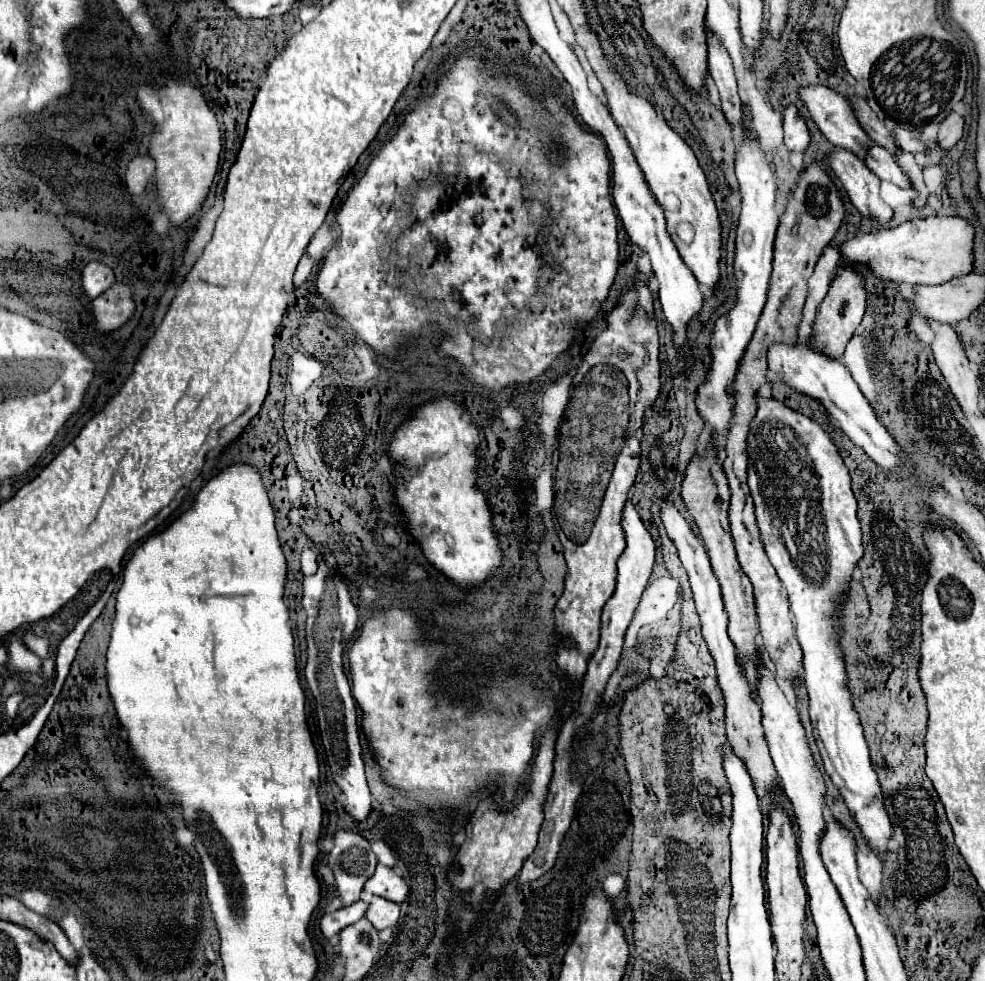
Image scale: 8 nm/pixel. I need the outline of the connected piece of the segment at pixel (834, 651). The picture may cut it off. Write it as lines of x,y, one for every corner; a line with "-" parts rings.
757,394
757,412
749,424
747,456
749,456
747,486
753,496
759,534
765,544
769,562
773,564
773,568
779,574
779,580
785,584
789,592
791,610
797,618
797,640
803,650
805,686
809,692
809,706
811,706
809,712
811,712
817,746
825,764
825,772
829,774
833,784
839,788
847,808
855,814
855,820
863,836
867,838
869,848
875,854
889,854
887,842
893,836
893,824
885,810
877,774
869,760
869,746
863,738
859,716
853,710
851,694
845,688
847,676
845,676
843,652
835,640
837,634
833,630
835,628
833,614
837,608
837,596
841,596
843,590
847,590
851,572
855,564
859,562
859,558
863,556
861,530
859,530
859,520
855,516
857,502
851,492
849,470
845,468
835,444
831,442
831,438
823,432
819,424
791,410
783,402
775,398
763,398
761,394

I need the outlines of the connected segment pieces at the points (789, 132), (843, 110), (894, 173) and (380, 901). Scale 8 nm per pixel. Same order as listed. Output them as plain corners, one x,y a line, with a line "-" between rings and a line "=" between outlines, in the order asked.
789,106
783,112
783,130
785,130
785,146
791,152
803,152
809,144
809,130
805,120
799,118
797,108
=
807,84
807,86
799,86
799,98
803,100
803,104
805,104
807,112
809,112
809,118
817,124
817,128
823,132
823,136
831,144
847,148
853,154
857,154
859,158
865,158
865,152
871,146
871,138
865,134
865,130
855,120
855,116
851,112
851,106
849,106
845,96
837,94
833,88
827,88
827,86
=
879,144
871,146
871,152
867,152
865,164
873,174
877,174
881,180
889,180
901,188
909,188
909,178
901,172
901,168
895,164
893,156
=
373,898
371,904
369,904
369,910
367,910
367,920
371,920
371,924
375,924
377,930
385,930
385,928
391,928
397,924
399,920
399,906
391,900
385,900
385,898

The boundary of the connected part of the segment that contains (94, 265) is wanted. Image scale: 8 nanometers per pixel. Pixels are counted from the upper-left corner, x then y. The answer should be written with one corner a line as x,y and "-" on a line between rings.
89,262
81,270
81,288
89,300
95,300
99,294
111,288
113,282
115,282
113,270
101,262

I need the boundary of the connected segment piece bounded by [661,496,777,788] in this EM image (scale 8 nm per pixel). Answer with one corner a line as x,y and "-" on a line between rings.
665,496
663,504
661,504
661,520
665,526
667,536
671,538
671,542
677,548
679,560
683,562
683,568
687,570
689,582
691,582
691,590
693,590
693,600
697,606
697,614
701,618
701,634
707,642
707,648
715,660
715,668
717,668
717,680
719,680
719,688
725,696
725,726
727,726
727,740
731,744
731,748
735,750
735,754
739,758
745,760
745,766
755,782
755,788
773,788
777,784
777,772
773,768
773,760
769,756
769,748
767,742
763,738
763,728
759,722
759,704
753,696
753,688
745,676
745,670
739,664
737,658
737,650
735,644
731,642
729,634
727,634
727,614
723,610
723,600
721,600
721,590
719,590
719,582
711,570
709,564
709,556
705,552
705,546
701,544
699,536
693,532
693,528
687,524
687,520
683,518
683,514
675,508
673,496

